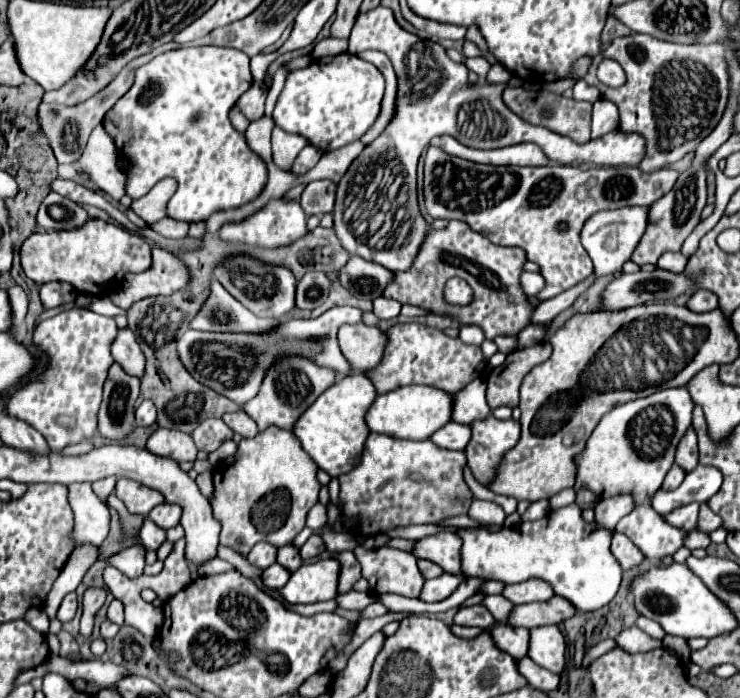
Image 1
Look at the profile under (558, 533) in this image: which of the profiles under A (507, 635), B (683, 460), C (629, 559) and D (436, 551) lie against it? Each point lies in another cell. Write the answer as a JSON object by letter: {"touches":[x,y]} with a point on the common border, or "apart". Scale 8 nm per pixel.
{"A":"apart","B":"apart","C":{"touches":[613,554]},"D":{"touches":[460,553]}}

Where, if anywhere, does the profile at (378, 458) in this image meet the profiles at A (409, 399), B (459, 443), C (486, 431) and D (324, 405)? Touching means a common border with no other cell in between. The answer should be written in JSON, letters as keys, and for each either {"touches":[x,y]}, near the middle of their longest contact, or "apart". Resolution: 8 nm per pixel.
{"A":{"touches":[399,438]},"B":{"touches":[445,448]},"C":{"touches":[466,458]},"D":{"touches":[359,459]}}

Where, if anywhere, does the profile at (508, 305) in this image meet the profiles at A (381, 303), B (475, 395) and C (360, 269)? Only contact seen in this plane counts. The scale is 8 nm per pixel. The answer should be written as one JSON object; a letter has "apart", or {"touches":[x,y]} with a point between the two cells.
{"A":{"touches":[393,298]},"B":"apart","C":{"touches":[389,283]}}

